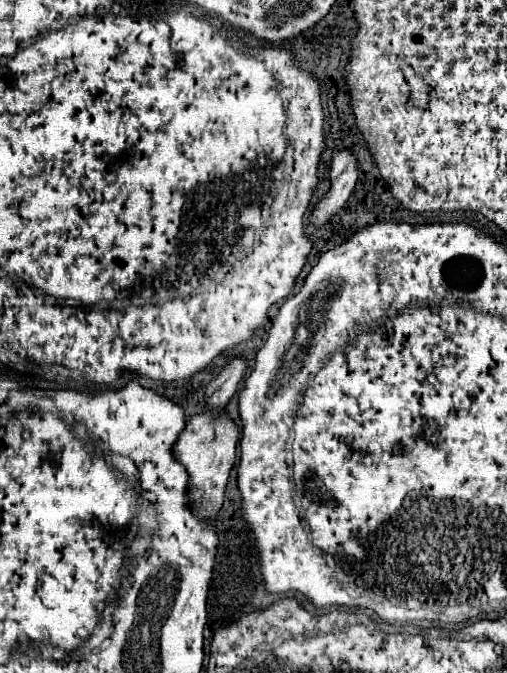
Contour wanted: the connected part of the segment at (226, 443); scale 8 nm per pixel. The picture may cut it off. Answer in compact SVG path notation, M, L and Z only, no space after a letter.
M204 409L202 413L188 419L186 429L178 437L174 445L176 459L188 469L190 473L190 499L192 507L200 517L216 517L220 511L222 499L224 499L224 487L228 483L230 469L236 461L236 443L240 439L238 425L232 421L232 417L224 409Z

